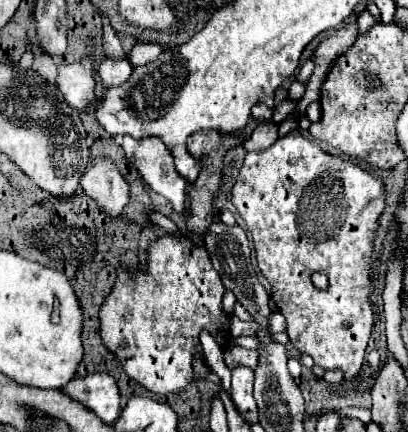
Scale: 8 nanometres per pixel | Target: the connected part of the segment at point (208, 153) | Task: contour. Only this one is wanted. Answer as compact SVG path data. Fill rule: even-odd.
M204 130L204 132L196 132L190 136L190 140L186 142L188 146L188 152L192 156L196 156L198 160L202 160L202 170L200 170L200 176L194 180L194 182L186 182L188 184L188 198L190 198L190 210L186 214L186 226L188 230L192 232L198 232L198 234L206 234L206 230L210 228L210 224L216 220L214 218L214 200L218 198L218 192L224 184L224 174L222 174L222 168L224 168L224 154L234 148L234 146L240 146L244 142L244 136L242 134L222 134L218 130Z

